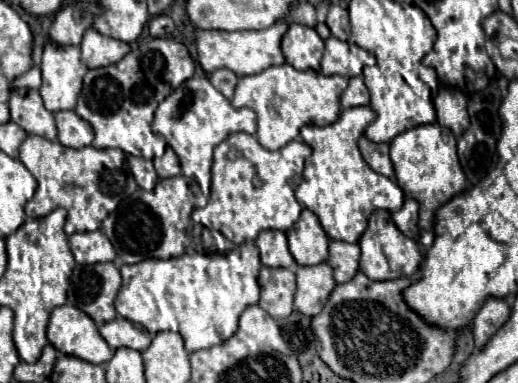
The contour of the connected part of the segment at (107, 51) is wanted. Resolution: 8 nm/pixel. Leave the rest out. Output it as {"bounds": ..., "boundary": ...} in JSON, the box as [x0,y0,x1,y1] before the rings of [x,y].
{"bounds":[80,29,130,69],"boundary":[[[86,29],[80,49],[82,49],[82,61],[86,63],[86,67],[98,69],[120,61],[130,51],[130,45],[124,41],[106,37],[96,29]]]}

